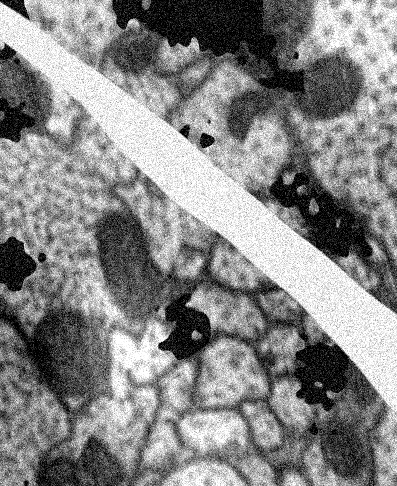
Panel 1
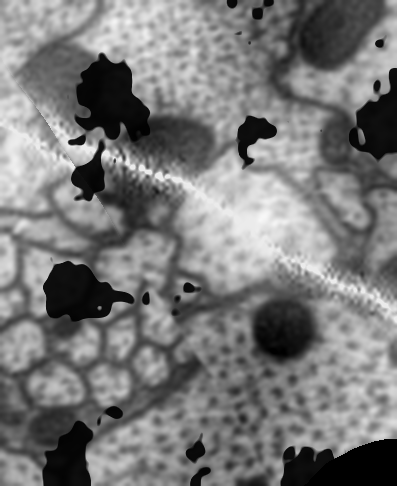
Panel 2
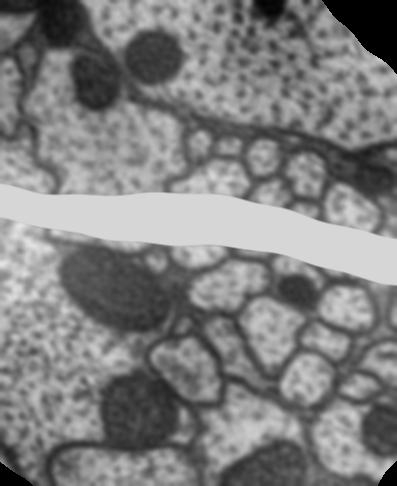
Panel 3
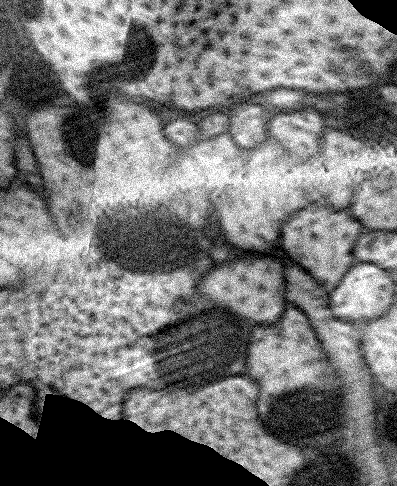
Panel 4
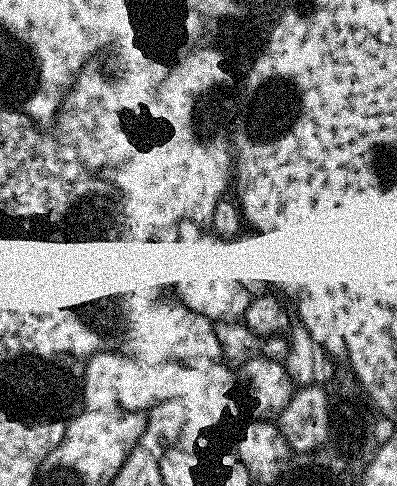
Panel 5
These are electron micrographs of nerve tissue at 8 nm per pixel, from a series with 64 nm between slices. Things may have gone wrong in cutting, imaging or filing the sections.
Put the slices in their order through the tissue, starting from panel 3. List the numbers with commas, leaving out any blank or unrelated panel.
3, 2, 1, 4, 5

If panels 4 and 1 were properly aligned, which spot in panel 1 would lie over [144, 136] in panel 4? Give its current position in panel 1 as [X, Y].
[265, 159]

